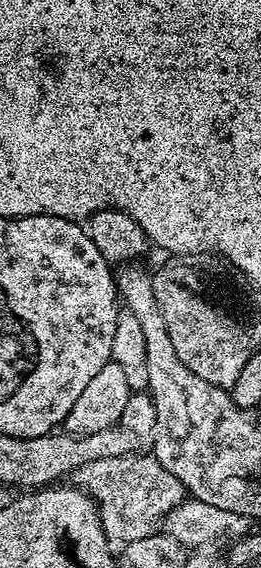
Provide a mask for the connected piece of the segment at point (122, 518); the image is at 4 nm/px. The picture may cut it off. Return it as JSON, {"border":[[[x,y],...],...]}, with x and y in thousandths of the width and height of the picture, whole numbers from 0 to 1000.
{"border":[[[487,801],[502,805],[391,805],[356,808],[356,815],[326,815],[280,827],[284,852],[299,856],[364,886],[379,915],[395,921],[395,938],[414,954],[441,963],[483,963],[494,956],[525,956],[525,949],[556,949],[586,942],[628,923],[648,900],[678,893],[709,879],[709,863],[590,801]]]}

